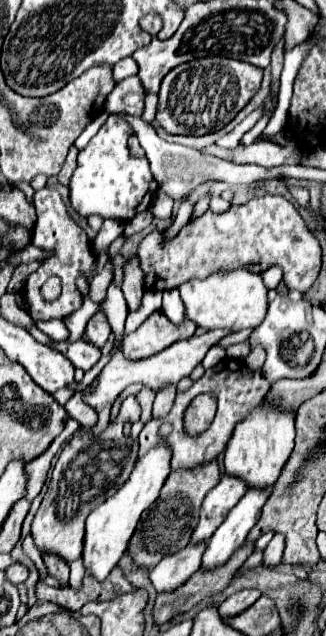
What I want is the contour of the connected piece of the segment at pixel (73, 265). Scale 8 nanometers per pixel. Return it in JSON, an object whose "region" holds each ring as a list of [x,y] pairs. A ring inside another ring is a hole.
{"region":[[[50,188],[38,190],[34,194],[34,208],[36,208],[36,214],[38,214],[38,220],[34,224],[34,230],[32,230],[32,234],[34,234],[34,246],[42,248],[44,252],[52,252],[52,254],[46,256],[46,258],[42,258],[38,270],[28,276],[24,292],[26,292],[26,302],[28,302],[30,316],[34,320],[48,320],[48,318],[52,318],[54,312],[52,312],[50,302],[42,300],[40,286],[50,276],[58,276],[62,280],[62,294],[60,296],[66,296],[66,298],[72,300],[72,312],[74,312],[74,310],[78,310],[82,306],[82,292],[78,290],[76,280],[78,278],[90,280],[94,276],[98,258],[92,252],[92,242],[90,242],[88,234],[68,216],[66,206],[64,206],[64,202],[62,202],[62,198],[60,198],[60,194],[56,190],[50,190]]]}

